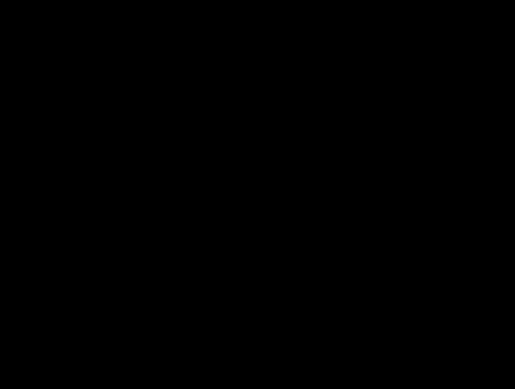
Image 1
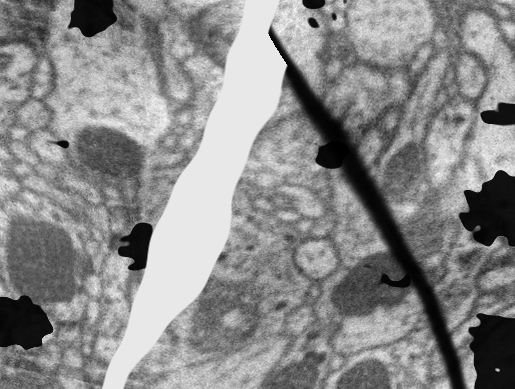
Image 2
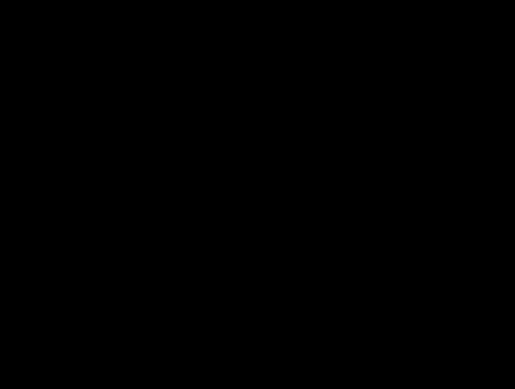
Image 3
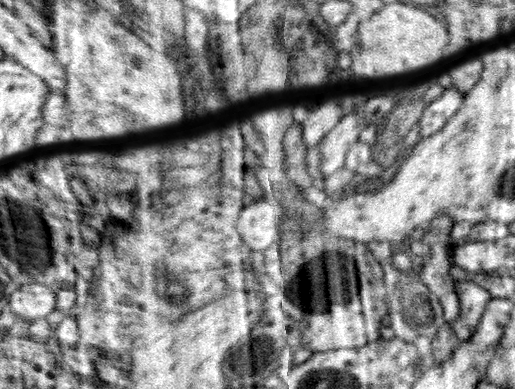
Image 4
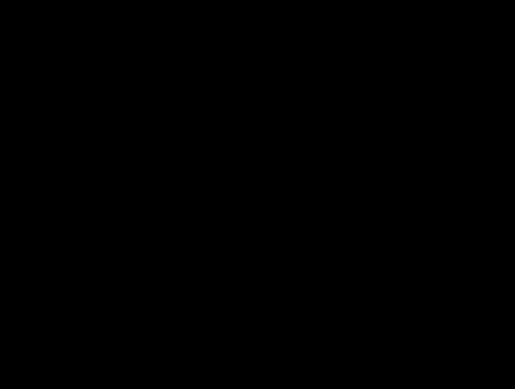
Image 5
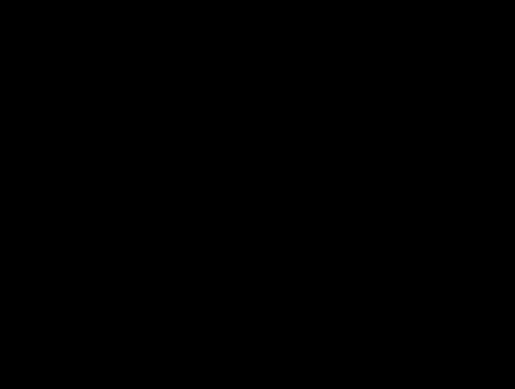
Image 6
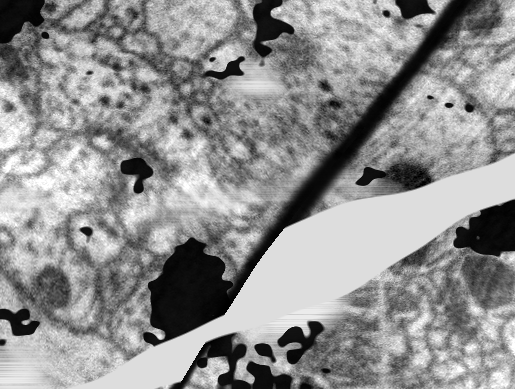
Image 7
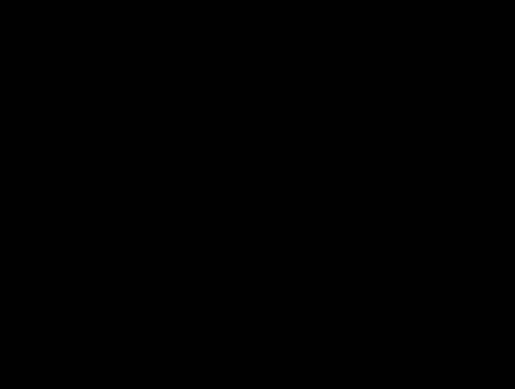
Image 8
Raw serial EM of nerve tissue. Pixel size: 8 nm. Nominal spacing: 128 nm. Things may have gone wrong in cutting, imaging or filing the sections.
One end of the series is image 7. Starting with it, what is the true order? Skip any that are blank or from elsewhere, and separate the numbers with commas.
7, 2, 4

